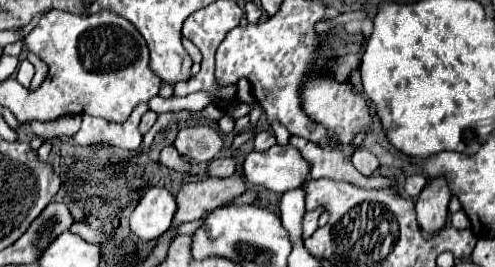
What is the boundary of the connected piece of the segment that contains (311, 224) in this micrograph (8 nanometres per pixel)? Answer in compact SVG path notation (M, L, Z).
M315 209L315 211L307 211L307 213L305 213L305 217L303 217L303 221L301 221L303 239L307 239L307 237L311 237L311 235L315 233L315 229L317 229L317 219L319 219L321 211L323 211L323 209Z

